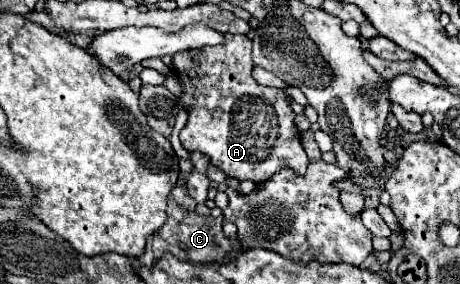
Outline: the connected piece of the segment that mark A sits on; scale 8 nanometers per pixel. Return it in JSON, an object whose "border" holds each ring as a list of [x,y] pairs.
{"border":[[[224,34],[220,46],[204,46],[204,50],[184,50],[184,54],[174,54],[172,68],[182,86],[182,96],[176,100],[188,112],[188,122],[180,130],[180,142],[186,150],[206,154],[216,168],[238,180],[266,182],[282,168],[290,168],[296,174],[306,172],[308,156],[300,144],[300,132],[294,124],[294,112],[288,106],[284,90],[260,86],[252,78],[252,40],[248,36]]]}

